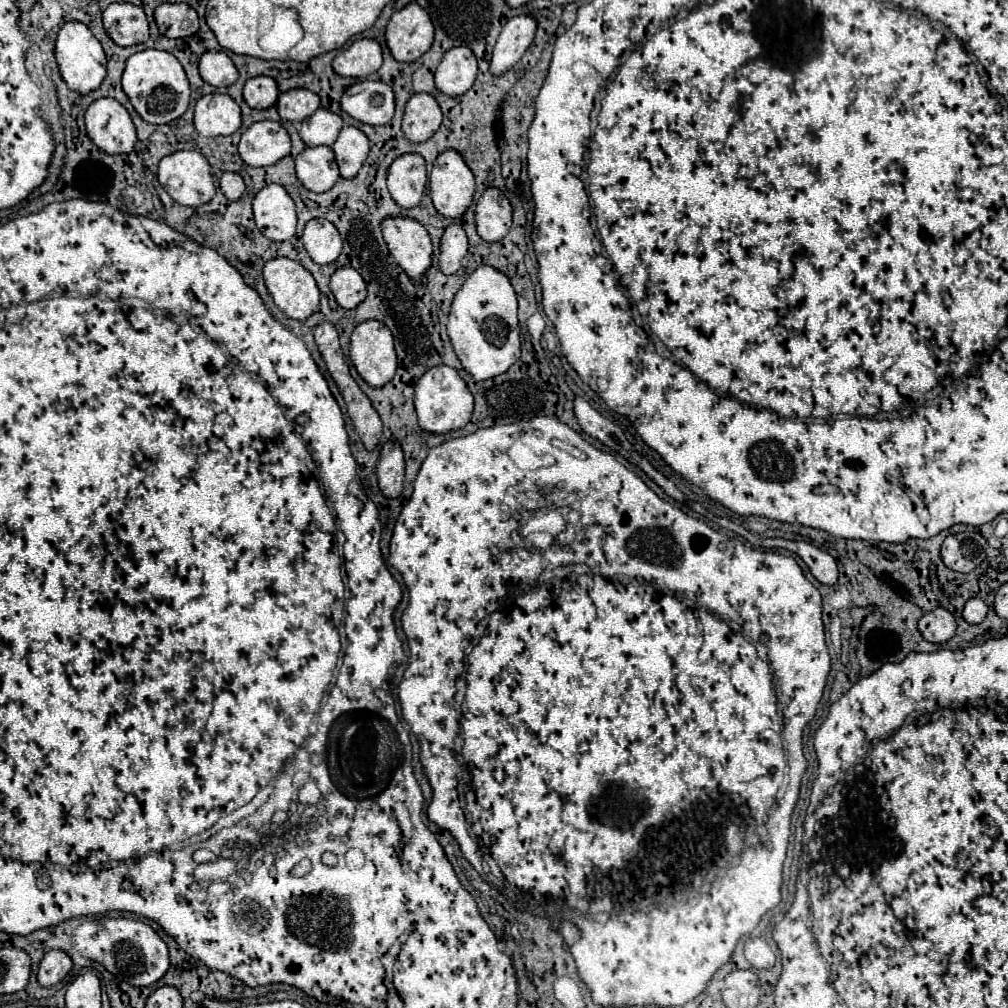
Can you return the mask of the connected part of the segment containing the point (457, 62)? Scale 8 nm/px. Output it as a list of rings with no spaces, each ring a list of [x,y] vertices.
[[[460,45],[446,51],[434,73],[434,81],[442,93],[456,97],[466,93],[474,85],[476,73],[478,63],[474,59],[474,53],[470,51],[470,47]]]

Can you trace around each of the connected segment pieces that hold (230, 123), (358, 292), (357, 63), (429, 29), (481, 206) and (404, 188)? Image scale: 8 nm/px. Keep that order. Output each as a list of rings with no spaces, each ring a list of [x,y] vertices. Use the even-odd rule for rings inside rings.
[[[226,93],[204,95],[194,107],[194,127],[202,137],[232,135],[240,129],[240,107]]]
[[[340,267],[330,277],[330,289],[344,309],[354,309],[366,299],[366,283],[354,267]]]
[[[358,39],[334,59],[334,71],[344,77],[364,77],[382,65],[382,47],[376,39]]]
[[[408,3],[396,11],[386,27],[386,43],[398,61],[416,61],[430,49],[432,41],[434,25],[418,3]]]
[[[490,187],[476,203],[476,227],[484,241],[500,241],[512,225],[512,205],[504,191]]]
[[[400,155],[388,169],[388,191],[400,207],[418,205],[426,189],[426,181],[428,177],[422,155]]]

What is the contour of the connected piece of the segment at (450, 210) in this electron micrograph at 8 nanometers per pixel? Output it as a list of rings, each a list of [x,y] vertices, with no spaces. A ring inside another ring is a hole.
[[[444,151],[430,173],[430,197],[440,215],[462,215],[474,195],[474,175],[458,151]]]

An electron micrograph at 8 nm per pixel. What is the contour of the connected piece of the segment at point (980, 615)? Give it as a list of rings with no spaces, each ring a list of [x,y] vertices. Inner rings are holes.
[[[970,599],[970,601],[966,601],[962,615],[964,615],[964,621],[976,625],[976,623],[984,621],[986,613],[988,613],[988,607],[986,607],[986,603],[982,599]]]

